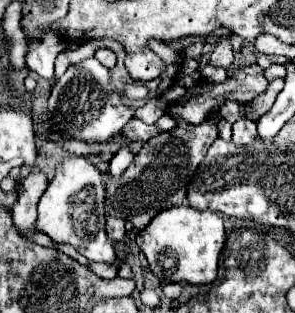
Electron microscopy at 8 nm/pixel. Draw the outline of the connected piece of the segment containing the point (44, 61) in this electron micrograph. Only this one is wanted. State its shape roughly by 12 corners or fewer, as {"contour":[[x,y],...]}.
{"contour":[[55,35],[31,41],[27,69],[53,79],[53,63],[65,43]]}

